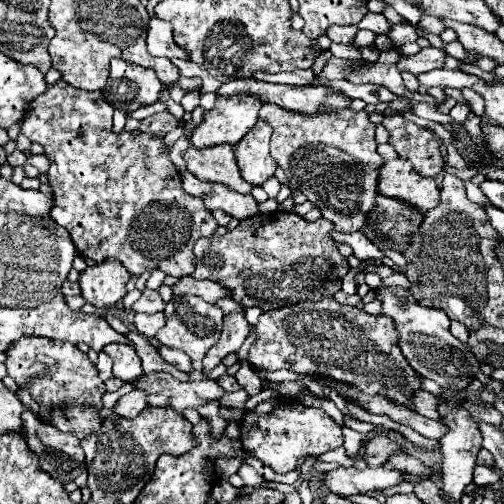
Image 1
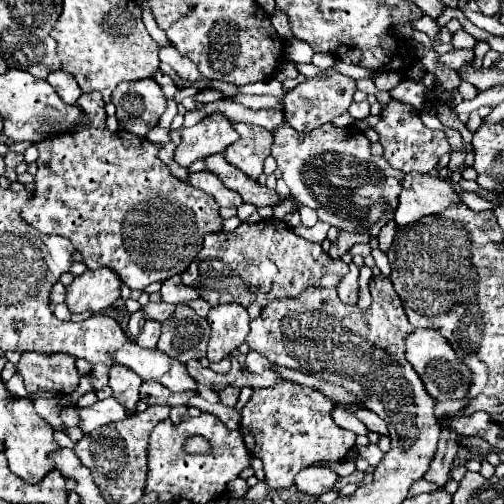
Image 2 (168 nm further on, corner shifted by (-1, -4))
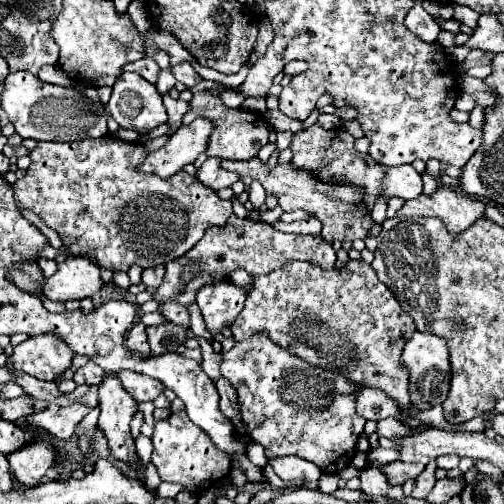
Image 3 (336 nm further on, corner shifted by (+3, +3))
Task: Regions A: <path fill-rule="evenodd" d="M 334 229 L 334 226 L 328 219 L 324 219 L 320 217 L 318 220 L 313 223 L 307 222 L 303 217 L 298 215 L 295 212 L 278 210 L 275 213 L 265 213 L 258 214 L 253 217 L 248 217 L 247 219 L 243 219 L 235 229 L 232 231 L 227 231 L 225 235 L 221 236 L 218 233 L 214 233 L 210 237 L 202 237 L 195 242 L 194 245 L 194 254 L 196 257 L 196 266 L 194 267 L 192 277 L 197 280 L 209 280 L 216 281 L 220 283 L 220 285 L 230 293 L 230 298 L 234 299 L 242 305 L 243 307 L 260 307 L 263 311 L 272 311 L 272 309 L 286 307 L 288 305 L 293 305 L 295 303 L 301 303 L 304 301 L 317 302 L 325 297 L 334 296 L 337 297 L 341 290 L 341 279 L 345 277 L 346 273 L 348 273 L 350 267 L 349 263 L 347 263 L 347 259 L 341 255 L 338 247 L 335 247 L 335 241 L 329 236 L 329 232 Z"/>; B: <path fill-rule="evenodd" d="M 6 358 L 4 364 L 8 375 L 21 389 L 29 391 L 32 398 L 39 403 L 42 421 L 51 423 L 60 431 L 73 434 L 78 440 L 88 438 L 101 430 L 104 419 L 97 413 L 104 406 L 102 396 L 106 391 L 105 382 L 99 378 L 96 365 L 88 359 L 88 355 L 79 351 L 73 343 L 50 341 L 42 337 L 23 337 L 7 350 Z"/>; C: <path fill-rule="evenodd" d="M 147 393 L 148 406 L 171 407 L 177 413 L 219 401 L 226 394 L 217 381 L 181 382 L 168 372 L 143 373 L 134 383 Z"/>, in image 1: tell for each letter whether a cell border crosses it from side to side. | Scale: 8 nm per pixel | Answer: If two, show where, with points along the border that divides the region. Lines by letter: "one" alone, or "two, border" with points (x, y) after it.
A: one
B: one
C: one

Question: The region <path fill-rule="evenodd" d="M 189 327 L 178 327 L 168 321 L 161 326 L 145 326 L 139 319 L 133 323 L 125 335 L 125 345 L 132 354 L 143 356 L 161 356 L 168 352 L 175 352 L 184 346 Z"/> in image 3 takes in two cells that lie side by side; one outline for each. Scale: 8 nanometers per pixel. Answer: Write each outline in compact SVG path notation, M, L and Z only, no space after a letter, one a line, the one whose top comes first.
M139 319L133 323L131 329L125 335L125 345L132 354L149 359L151 356L150 346L147 343L146 327Z
M168 321L161 326L146 327L147 343L150 346L151 355L161 356L168 352L175 352L184 346L189 327L178 327Z

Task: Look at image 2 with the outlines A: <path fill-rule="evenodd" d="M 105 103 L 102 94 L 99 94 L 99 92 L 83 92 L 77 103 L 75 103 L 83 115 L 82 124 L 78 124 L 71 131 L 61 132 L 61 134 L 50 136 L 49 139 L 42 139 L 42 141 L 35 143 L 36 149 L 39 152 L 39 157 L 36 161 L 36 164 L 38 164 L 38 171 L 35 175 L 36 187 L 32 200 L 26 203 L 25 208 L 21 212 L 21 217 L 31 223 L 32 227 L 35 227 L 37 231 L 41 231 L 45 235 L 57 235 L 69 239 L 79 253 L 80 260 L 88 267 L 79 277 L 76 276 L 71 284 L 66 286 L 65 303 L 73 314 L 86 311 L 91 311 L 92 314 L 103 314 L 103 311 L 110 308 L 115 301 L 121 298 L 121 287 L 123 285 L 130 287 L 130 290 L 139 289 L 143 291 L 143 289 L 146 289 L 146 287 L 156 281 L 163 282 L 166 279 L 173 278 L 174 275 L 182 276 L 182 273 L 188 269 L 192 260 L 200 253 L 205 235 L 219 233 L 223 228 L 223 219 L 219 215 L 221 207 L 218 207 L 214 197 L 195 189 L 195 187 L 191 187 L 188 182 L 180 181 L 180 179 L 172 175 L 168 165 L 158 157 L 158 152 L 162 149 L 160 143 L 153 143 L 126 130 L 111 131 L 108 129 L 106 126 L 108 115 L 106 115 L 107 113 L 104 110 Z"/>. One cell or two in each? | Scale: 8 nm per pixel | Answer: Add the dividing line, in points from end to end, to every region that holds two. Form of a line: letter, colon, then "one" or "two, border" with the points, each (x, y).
A: two, border (87, 269), (107, 266), (115, 272), (123, 284)

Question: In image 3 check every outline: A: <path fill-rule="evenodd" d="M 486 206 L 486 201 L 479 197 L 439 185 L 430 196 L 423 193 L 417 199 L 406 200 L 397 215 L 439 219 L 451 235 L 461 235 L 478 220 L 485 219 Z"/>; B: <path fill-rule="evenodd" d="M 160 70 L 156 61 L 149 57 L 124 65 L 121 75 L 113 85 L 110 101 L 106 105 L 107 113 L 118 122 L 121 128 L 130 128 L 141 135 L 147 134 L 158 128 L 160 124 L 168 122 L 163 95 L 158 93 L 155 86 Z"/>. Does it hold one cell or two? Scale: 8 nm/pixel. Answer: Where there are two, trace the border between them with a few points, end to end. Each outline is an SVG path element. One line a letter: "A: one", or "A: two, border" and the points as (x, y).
A: one
B: two, border (122, 73), (124, 71), (135, 72), (154, 84)

